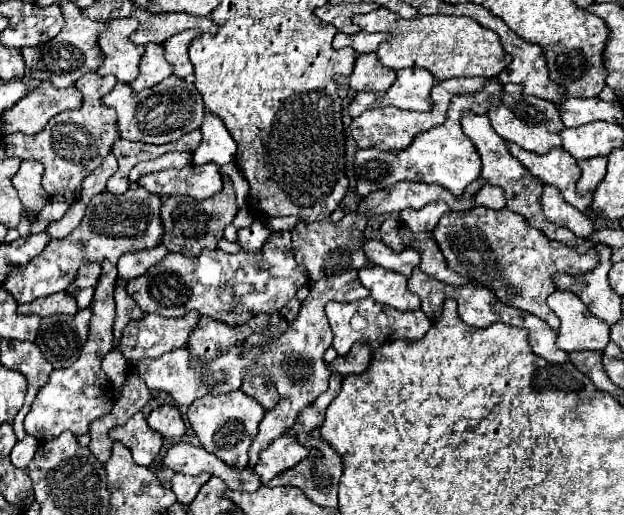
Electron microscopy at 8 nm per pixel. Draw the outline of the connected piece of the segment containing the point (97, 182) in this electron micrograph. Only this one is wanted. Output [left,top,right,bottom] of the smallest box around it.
[80,153,118,205]

